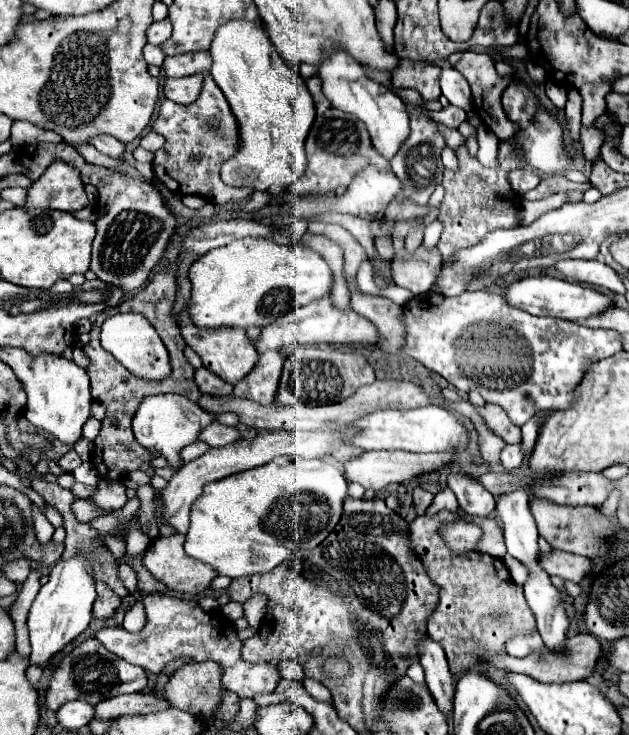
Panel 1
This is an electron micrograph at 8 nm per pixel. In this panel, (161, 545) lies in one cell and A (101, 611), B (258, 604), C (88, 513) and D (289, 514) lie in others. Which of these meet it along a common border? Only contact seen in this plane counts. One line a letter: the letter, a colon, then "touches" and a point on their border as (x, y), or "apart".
A: apart
B: apart
C: apart
D: touches (197, 559)

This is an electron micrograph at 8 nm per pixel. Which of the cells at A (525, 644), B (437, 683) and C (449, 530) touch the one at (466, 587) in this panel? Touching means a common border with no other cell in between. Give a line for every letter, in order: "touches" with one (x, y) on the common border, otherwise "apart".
A: touches (514, 635)
B: touches (443, 651)
C: touches (447, 546)

